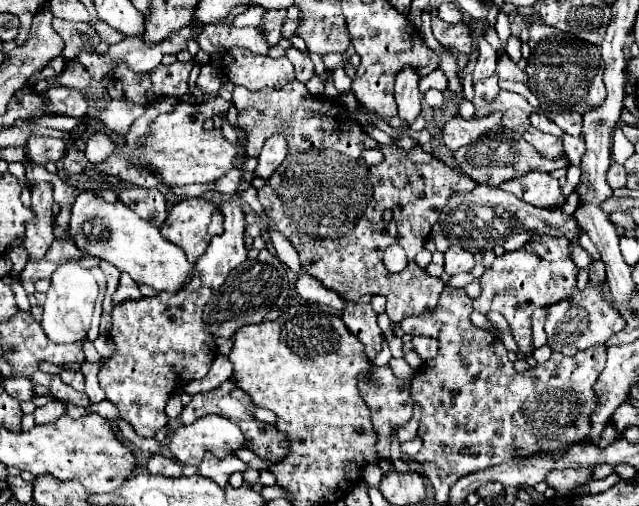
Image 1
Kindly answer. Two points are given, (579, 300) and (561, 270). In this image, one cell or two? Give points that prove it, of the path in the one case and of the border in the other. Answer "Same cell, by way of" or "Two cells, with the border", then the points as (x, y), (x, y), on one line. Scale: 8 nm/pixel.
Two cells, with the border (547, 308), (567, 298), (576, 289)

